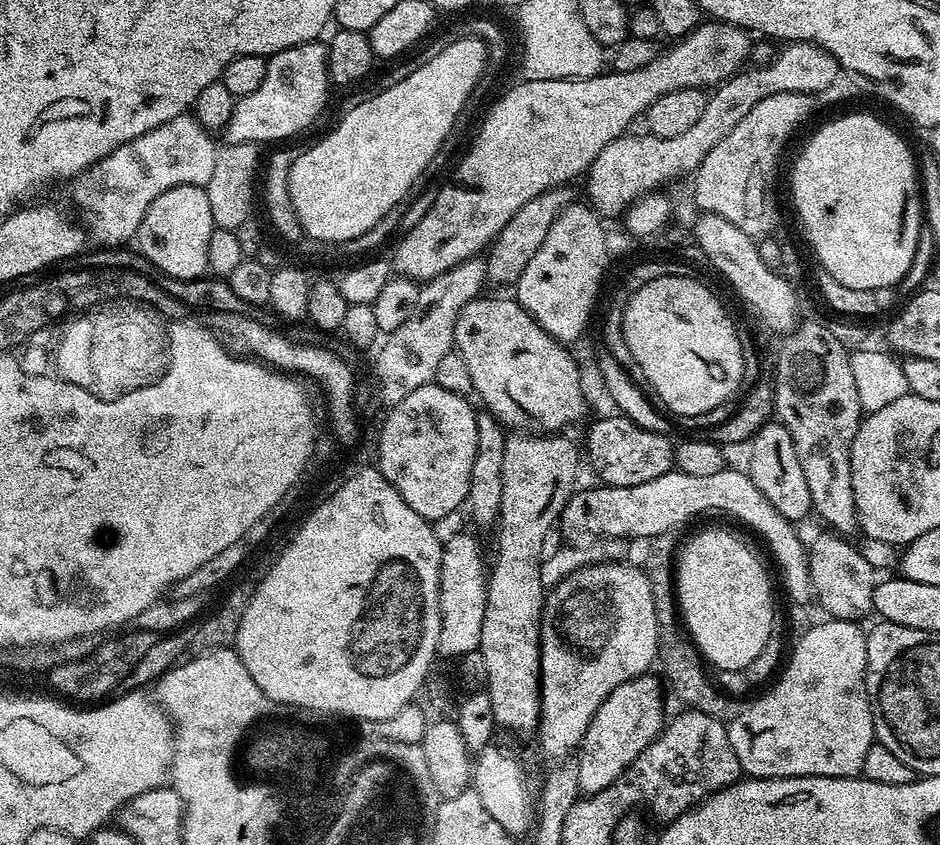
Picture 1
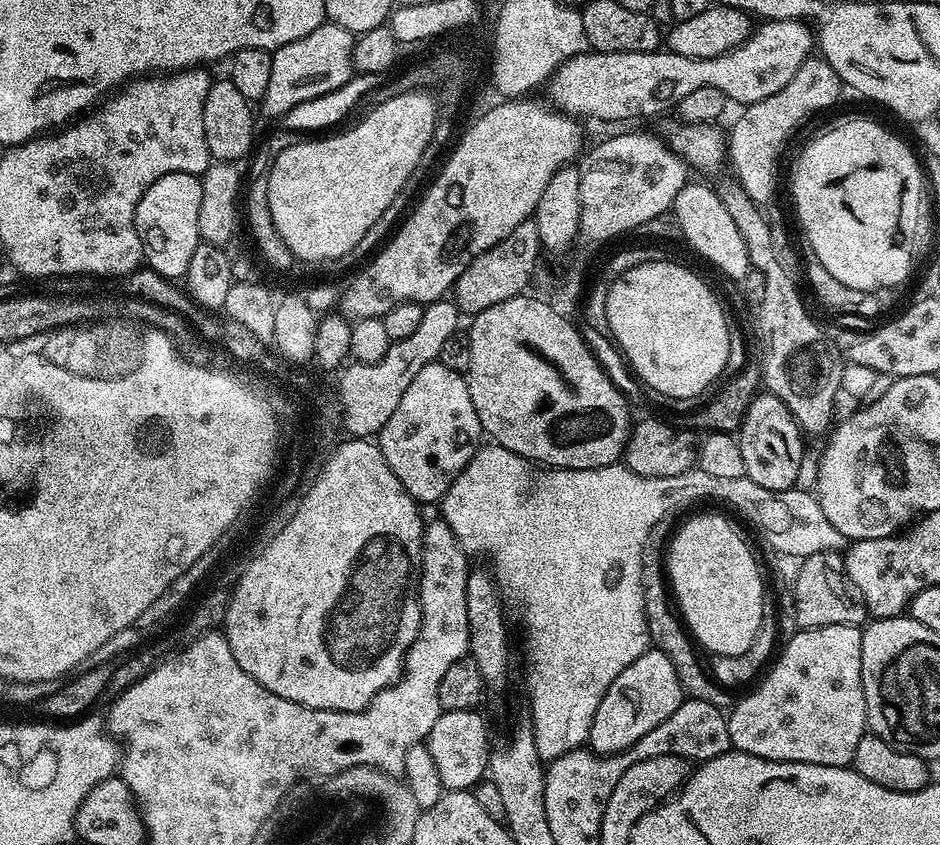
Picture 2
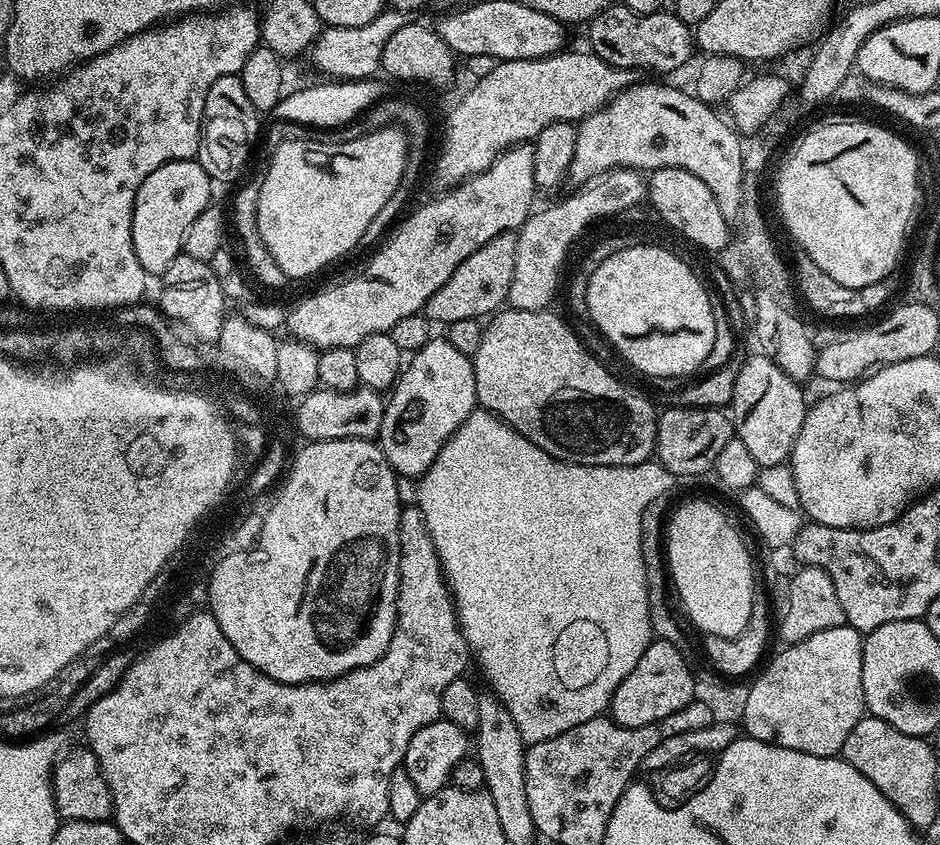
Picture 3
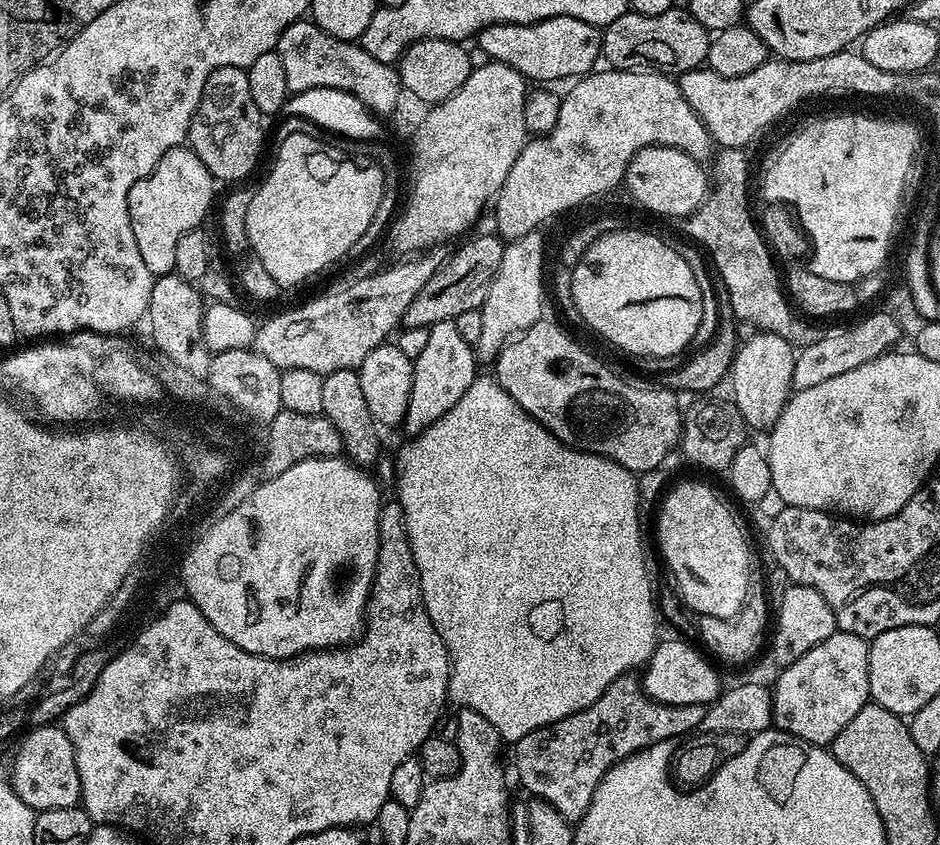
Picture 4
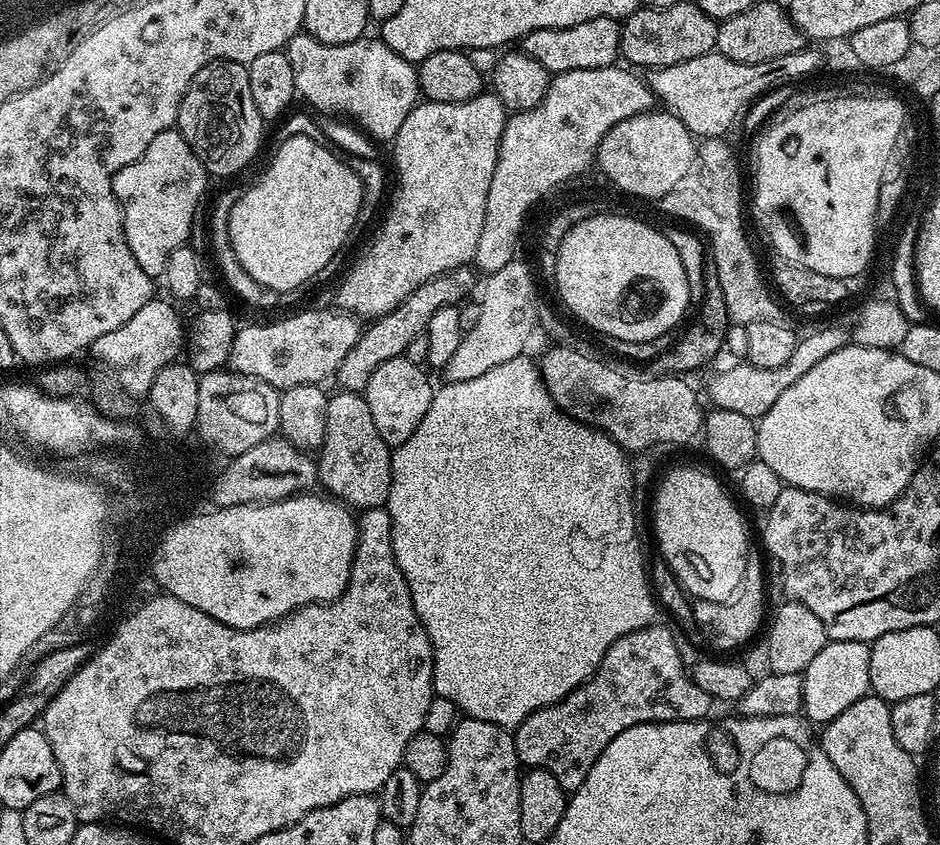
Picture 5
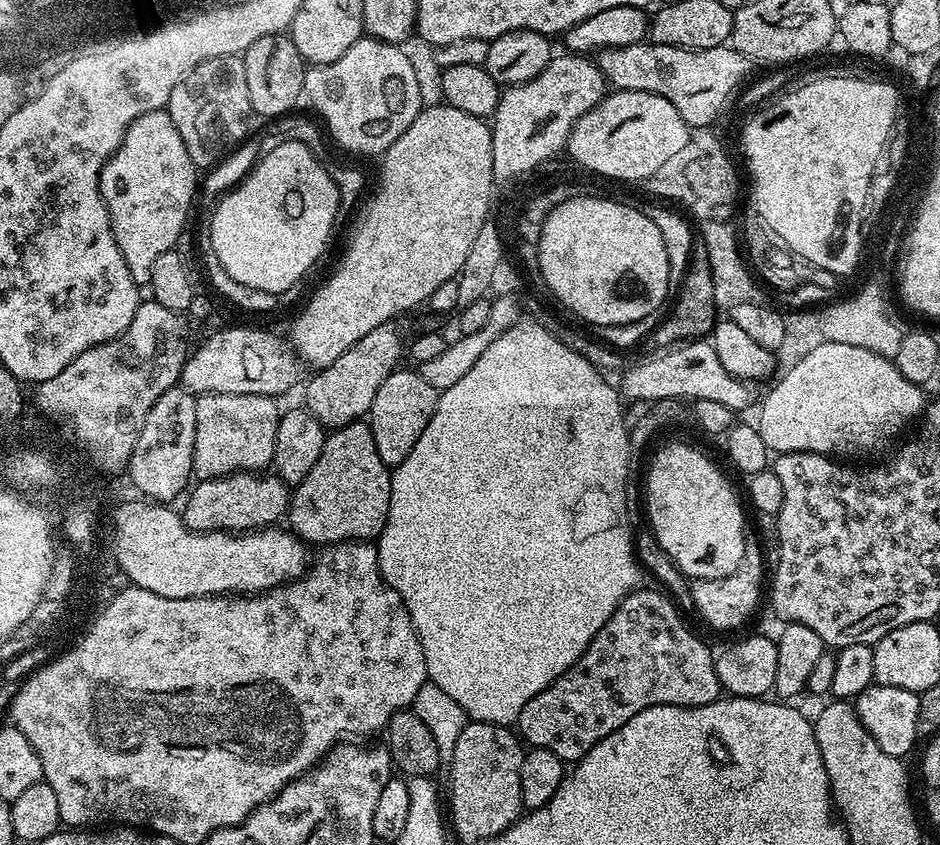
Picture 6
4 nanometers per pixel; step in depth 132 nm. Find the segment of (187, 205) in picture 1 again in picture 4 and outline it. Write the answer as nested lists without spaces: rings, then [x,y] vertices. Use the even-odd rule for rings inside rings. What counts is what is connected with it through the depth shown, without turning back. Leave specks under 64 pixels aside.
[[[187,146],[171,148],[134,186],[130,186],[130,198],[128,199],[128,209],[130,210],[130,227],[134,229],[134,242],[138,242],[138,254],[142,254],[142,262],[146,262],[146,270],[152,272],[153,277],[167,276],[175,273],[174,253],[178,246],[178,238],[182,234],[197,231],[201,227],[200,223],[208,216],[208,211],[212,208],[212,199],[216,196],[218,181],[206,170],[202,158],[194,154],[192,149]]]

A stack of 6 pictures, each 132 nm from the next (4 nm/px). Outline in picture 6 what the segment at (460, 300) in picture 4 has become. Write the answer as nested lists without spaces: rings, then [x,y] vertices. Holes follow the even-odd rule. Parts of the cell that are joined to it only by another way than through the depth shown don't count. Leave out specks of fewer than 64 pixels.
[[[389,322],[382,326],[374,326],[370,334],[358,338],[346,354],[338,354],[330,366],[319,369],[316,376],[308,384],[304,392],[303,407],[325,429],[335,430],[344,428],[356,420],[364,420],[372,411],[374,394],[378,394],[378,386],[386,382],[386,378],[392,372],[397,371],[400,355],[405,355],[406,344],[400,341],[396,333],[395,323]]]

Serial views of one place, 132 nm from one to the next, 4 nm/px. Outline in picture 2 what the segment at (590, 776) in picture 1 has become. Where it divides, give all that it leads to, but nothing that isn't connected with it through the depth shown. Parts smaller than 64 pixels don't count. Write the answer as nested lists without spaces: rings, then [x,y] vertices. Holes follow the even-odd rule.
[[[649,647],[633,664],[626,666],[626,670],[622,670],[614,682],[610,682],[610,690],[606,690],[602,702],[598,702],[598,714],[594,714],[587,747],[602,756],[624,752],[634,746],[638,738],[650,734],[658,722],[666,722],[666,718],[678,710],[685,698],[686,693],[674,670],[674,662],[670,662],[670,658],[666,658],[666,654],[656,647]]]

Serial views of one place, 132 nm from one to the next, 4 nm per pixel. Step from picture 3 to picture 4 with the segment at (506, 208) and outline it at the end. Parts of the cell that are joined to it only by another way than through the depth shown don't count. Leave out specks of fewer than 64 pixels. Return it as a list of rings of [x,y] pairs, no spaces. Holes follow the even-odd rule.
[[[428,250],[411,258],[400,258],[397,264],[392,264],[389,268],[366,277],[365,280],[356,280],[353,284],[346,285],[341,292],[316,296],[313,300],[306,301],[301,308],[292,308],[289,312],[280,312],[277,316],[270,317],[264,325],[261,323],[257,327],[255,351],[270,358],[270,362],[274,362],[274,366],[281,370],[293,368],[327,374],[334,370],[359,369],[362,358],[366,358],[370,350],[385,343],[401,327],[406,306],[410,306],[410,302],[418,298],[418,290],[422,290],[422,286],[426,286],[426,282],[430,282],[432,275],[439,270],[442,260],[434,253],[435,251]]]

